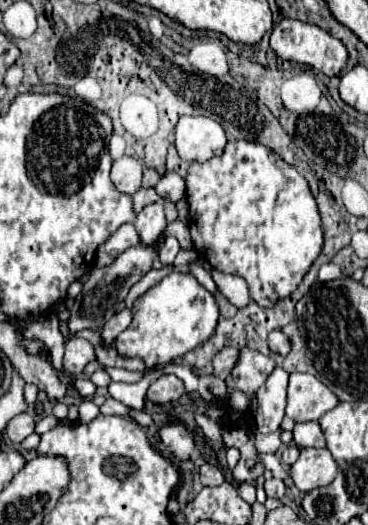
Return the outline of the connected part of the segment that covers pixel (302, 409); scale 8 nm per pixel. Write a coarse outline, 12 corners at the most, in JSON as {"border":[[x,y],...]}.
{"border":[[292,373],[286,417],[318,421],[338,397],[314,375]]}

